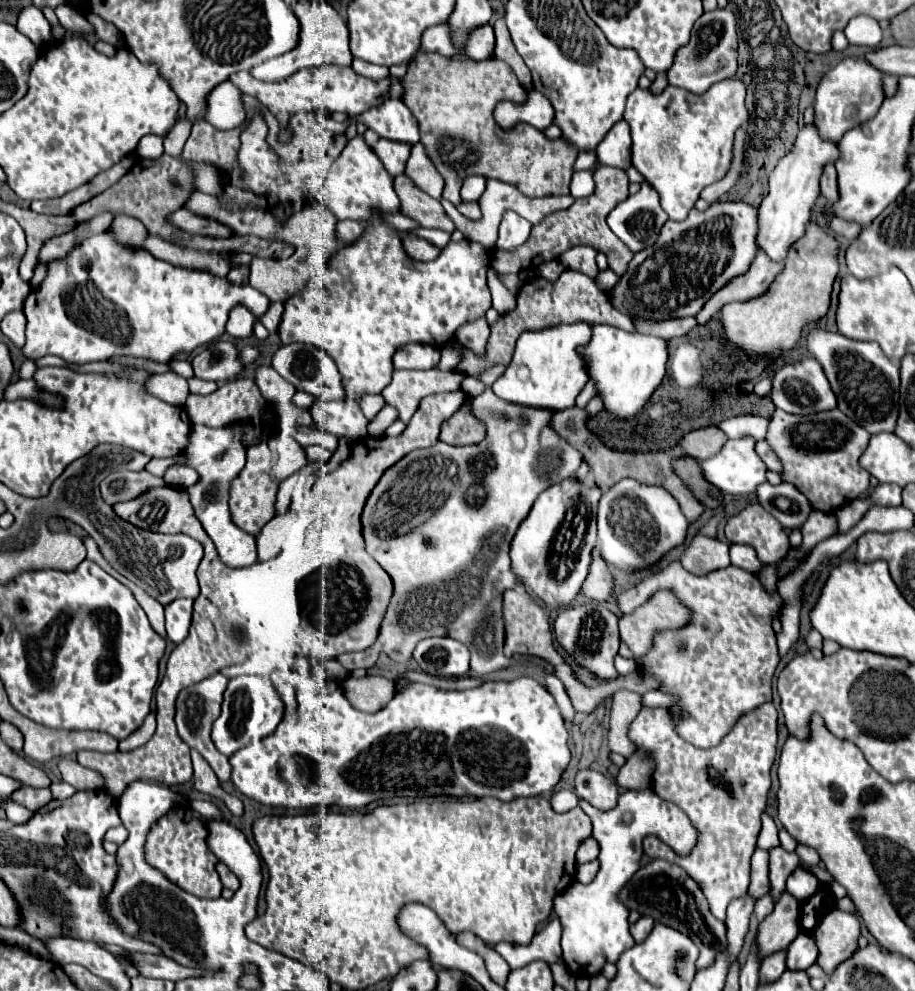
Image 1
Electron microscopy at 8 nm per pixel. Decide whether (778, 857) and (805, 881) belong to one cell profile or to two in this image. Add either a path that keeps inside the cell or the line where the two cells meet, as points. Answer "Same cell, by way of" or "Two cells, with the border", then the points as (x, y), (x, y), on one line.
Two cells, with the border (786, 891), (786, 881), (789, 879), (789, 876), (794, 872), (794, 869), (797, 868), (797, 866), (799, 865)

